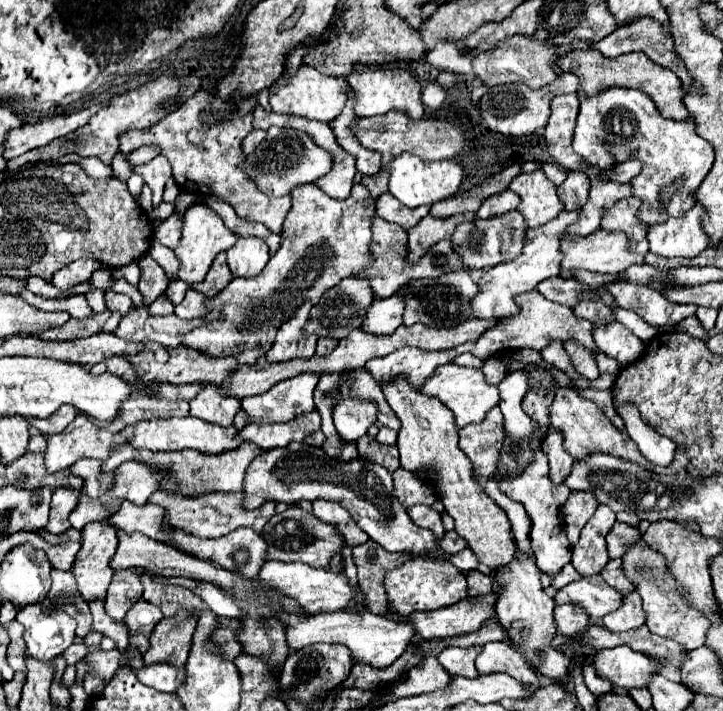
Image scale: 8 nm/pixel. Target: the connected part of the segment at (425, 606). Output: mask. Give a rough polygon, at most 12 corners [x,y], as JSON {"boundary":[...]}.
{"boundary":[[409,559],[383,579],[387,607],[403,617],[467,597],[445,561]]}

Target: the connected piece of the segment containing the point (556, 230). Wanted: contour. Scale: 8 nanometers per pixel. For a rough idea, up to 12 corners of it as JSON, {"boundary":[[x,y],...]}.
{"boundary":[[579,211],[527,229],[517,259],[481,271],[473,317],[513,317],[515,297],[557,277]]}

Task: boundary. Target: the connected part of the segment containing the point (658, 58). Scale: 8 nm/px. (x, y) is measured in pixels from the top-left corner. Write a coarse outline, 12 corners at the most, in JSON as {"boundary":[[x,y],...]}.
{"boundary":[[641,19],[591,46],[611,59],[632,52],[695,89],[673,49],[673,37],[657,21]]}

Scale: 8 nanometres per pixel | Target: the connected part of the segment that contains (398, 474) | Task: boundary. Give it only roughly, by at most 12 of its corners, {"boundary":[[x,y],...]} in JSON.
{"boundary":[[399,468],[392,474],[393,495],[405,507],[435,503],[423,481]]}

